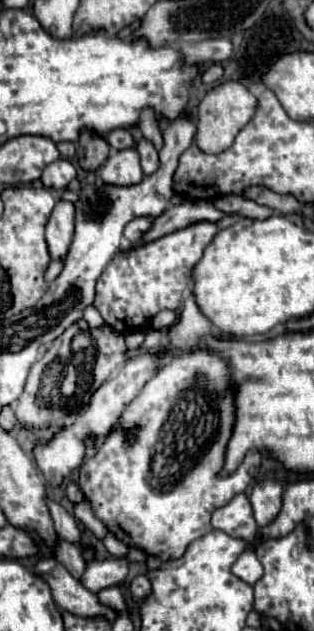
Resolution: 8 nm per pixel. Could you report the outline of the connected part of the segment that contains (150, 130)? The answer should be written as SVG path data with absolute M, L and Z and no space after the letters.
M145 108L145 110L143 110L139 128L141 128L143 136L145 136L149 142L153 142L153 146L155 146L157 150L163 148L163 136L161 136L161 130L159 130L159 126L157 126L157 122L155 122L155 114L151 112L151 108Z

